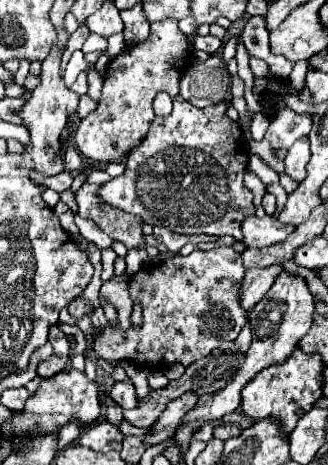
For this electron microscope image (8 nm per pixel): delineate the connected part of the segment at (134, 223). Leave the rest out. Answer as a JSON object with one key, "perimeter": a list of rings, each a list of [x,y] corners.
{"perimeter":[[[82,183],[82,187],[76,193],[78,201],[78,213],[84,219],[92,219],[98,229],[108,233],[112,239],[126,245],[126,249],[146,249],[142,225],[144,221],[136,215],[124,213],[120,209],[112,209],[112,205],[100,201],[96,197],[98,185]]]}

